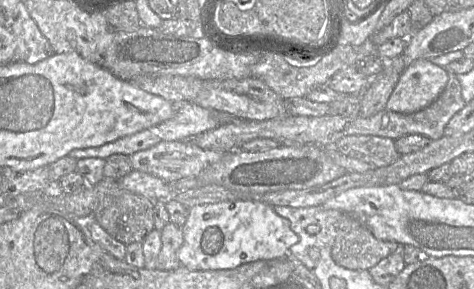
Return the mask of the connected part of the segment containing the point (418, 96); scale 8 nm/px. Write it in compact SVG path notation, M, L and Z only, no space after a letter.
M417 59L401 73L386 103L386 109L403 114L418 112L440 96L448 78L445 67L429 59Z

